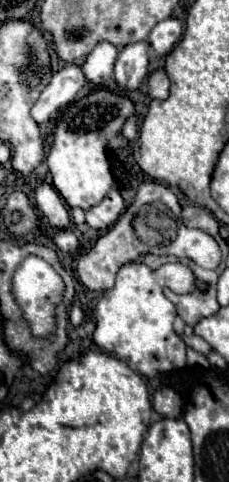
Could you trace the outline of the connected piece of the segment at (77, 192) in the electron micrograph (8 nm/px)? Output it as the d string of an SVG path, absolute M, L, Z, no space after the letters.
M105 87L91 91L89 95L73 101L65 109L55 129L55 139L47 155L47 165L53 175L53 185L59 191L59 195L67 201L67 205L81 207L87 211L89 207L97 205L111 189L113 175L107 157L107 145L113 137L121 133L125 121L133 113L135 113L135 103L129 97L119 95Z

